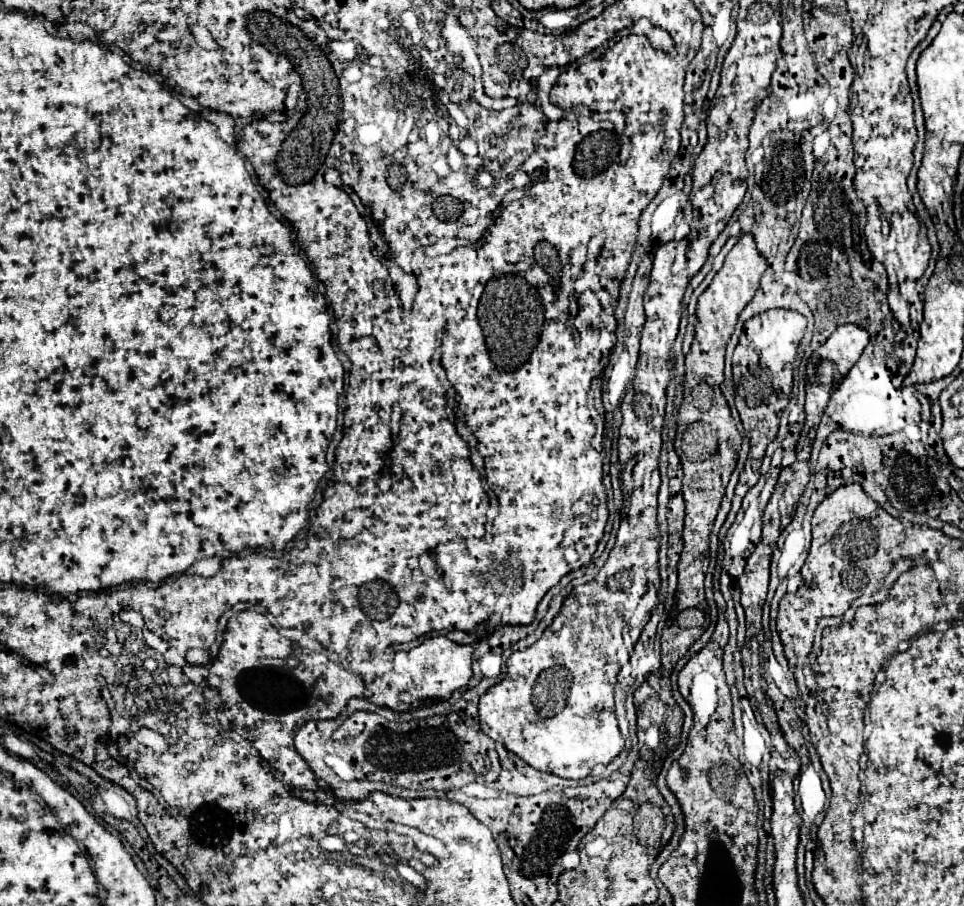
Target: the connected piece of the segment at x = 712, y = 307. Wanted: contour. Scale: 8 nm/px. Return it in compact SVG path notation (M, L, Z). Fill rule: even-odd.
M743 234L739 242L733 246L733 250L727 254L723 268L717 272L709 288L699 296L697 304L697 324L695 324L695 338L691 344L689 356L689 366L691 356L725 356L725 346L735 330L737 318L741 310L751 302L759 288L759 280L767 268L767 262L763 256L759 256L755 248L755 240L751 234Z

